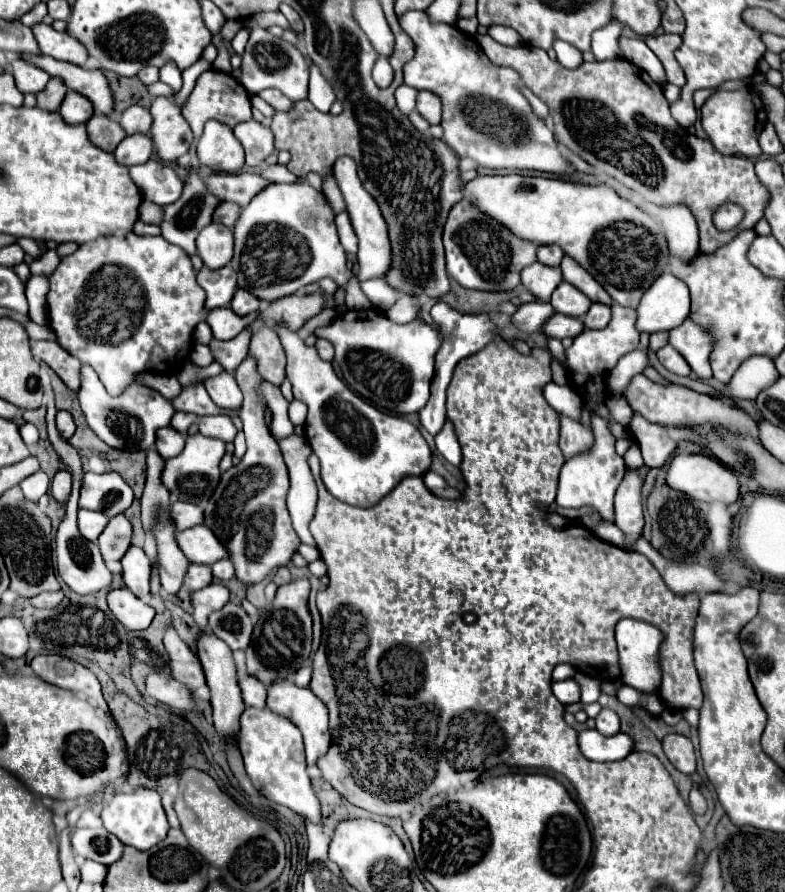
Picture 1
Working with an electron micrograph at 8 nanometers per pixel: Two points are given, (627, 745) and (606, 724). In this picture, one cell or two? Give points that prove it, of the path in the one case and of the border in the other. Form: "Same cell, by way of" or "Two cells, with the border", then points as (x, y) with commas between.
Two cells, with the border (596, 728), (601, 734), (603, 734), (603, 736), (606, 737), (613, 736), (620, 731)

